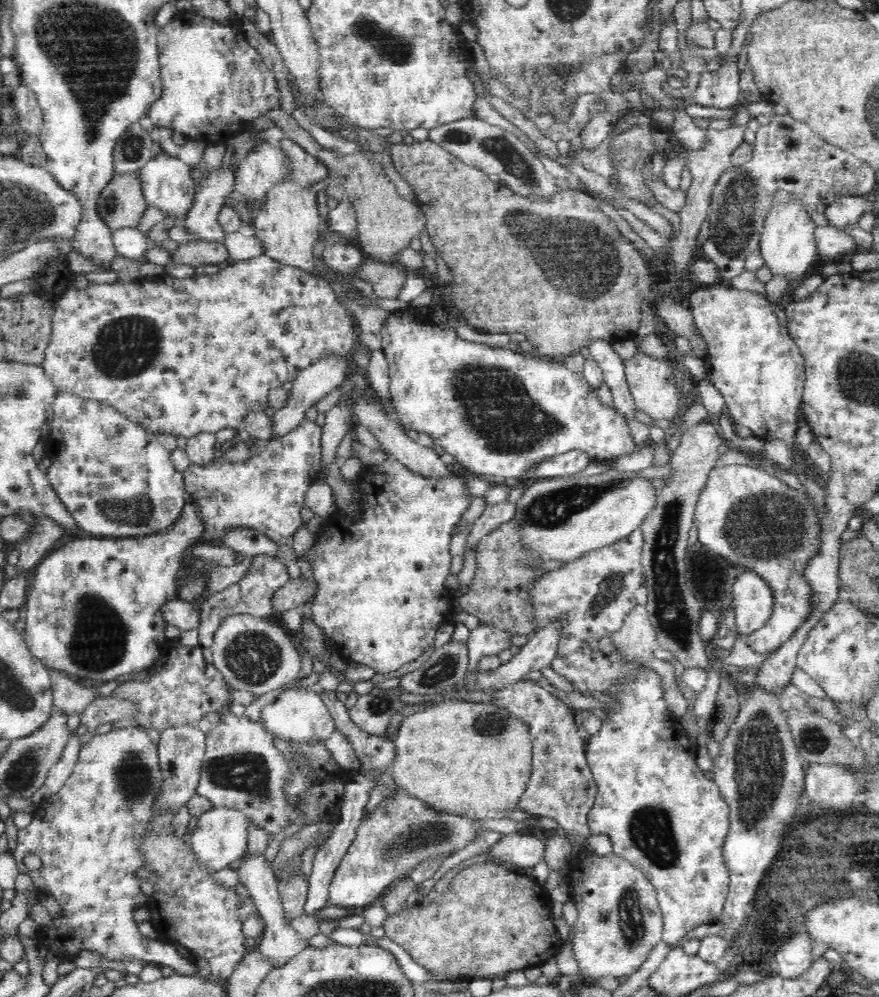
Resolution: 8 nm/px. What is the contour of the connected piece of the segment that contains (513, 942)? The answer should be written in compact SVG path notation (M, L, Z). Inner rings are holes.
M488 860L483 863L474 863L473 865L460 870L460 872L456 872L444 892L437 898L434 898L434 900L430 900L428 904L420 900L420 903L417 905L404 907L404 910L401 910L399 913L396 911L392 914L384 914L378 922L384 927L385 937L404 948L406 953L410 955L410 958L418 965L422 966L428 973L438 975L438 977L460 979L461 981L490 979L491 977L498 976L498 974L504 974L504 972L510 973L511 971L520 971L529 967L540 966L543 962L546 962L548 959L559 953L564 943L563 940L560 939L556 926L552 923L553 915L551 903L547 891L533 876L525 875L521 871L509 871L499 865L499 862Z

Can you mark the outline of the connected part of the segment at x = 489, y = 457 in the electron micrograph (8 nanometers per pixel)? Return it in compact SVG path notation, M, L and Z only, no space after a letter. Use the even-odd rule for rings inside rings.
M408 308L403 311L390 312L388 322L381 330L382 348L385 350L384 353L386 353L389 364L389 400L395 408L397 420L405 428L429 434L435 444L442 446L446 453L455 457L456 463L460 463L461 469L465 469L470 475L484 477L492 475L526 480L531 475L531 470L545 462L545 459L552 459L554 456L564 454L564 452L572 449L582 449L588 452L592 462L597 463L616 460L616 458L630 454L637 449L626 419L616 411L616 407L610 408L608 404L604 404L598 398L596 388L590 386L588 379L584 377L584 373L568 370L565 362L560 362L560 360L548 360L542 356L526 358L524 354L518 354L518 352L508 350L508 348L492 348L484 342L460 340L453 329L440 328L439 325L435 325L430 320L422 322L423 317L420 313L415 313Z

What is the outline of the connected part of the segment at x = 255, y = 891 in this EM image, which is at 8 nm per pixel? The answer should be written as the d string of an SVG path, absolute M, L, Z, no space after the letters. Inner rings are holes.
M246 848L246 852L242 854L238 861L238 866L235 868L238 882L246 888L248 896L257 908L256 913L262 917L265 924L264 933L256 946L259 948L261 954L267 956L275 964L275 968L280 968L290 958L294 958L296 954L300 954L309 945L306 941L302 941L298 937L298 932L293 930L293 927L284 918L280 893L278 892L279 881L276 880L272 864L268 862L268 858L266 858L264 853L252 853L252 851L248 851Z

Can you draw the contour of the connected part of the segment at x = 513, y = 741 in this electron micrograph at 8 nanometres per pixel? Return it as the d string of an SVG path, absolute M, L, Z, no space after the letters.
M452 699L450 702L442 705L430 704L423 711L418 711L407 717L403 717L402 724L398 730L398 734L392 738L393 756L390 774L393 776L395 784L403 790L408 792L408 796L418 798L424 802L426 806L430 806L433 812L438 814L453 814L454 816L463 816L464 818L471 818L472 820L482 820L486 822L491 818L506 818L514 809L517 808L517 802L521 794L526 790L526 785L531 774L532 762L532 739L528 735L528 727L521 722L521 720L504 708L498 708L494 704L471 702L464 700Z

